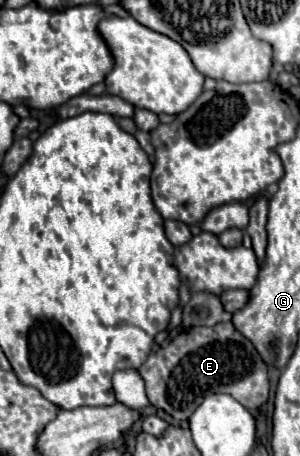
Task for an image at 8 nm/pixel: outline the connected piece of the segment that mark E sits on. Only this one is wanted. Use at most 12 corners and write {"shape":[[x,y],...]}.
{"shape":[[232,326],[190,328],[138,370],[150,404],[188,420],[204,396],[254,410],[266,364]]}

